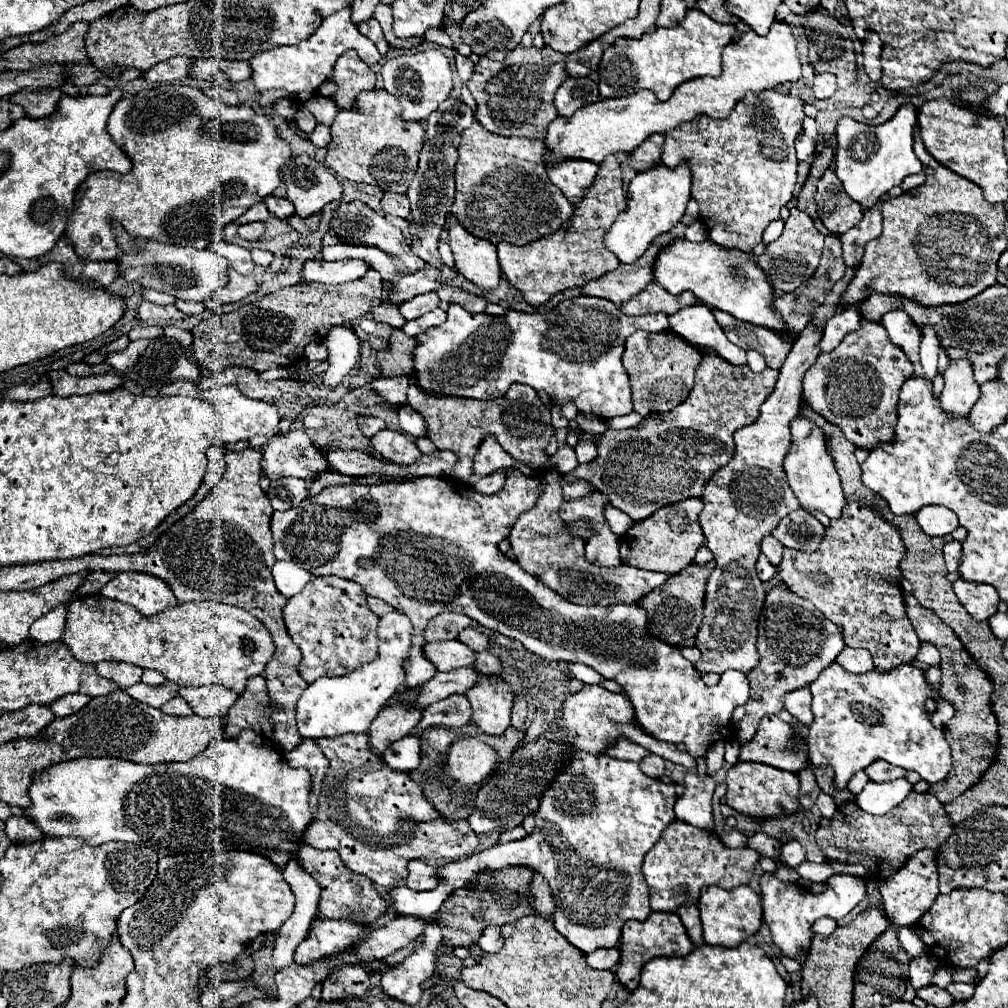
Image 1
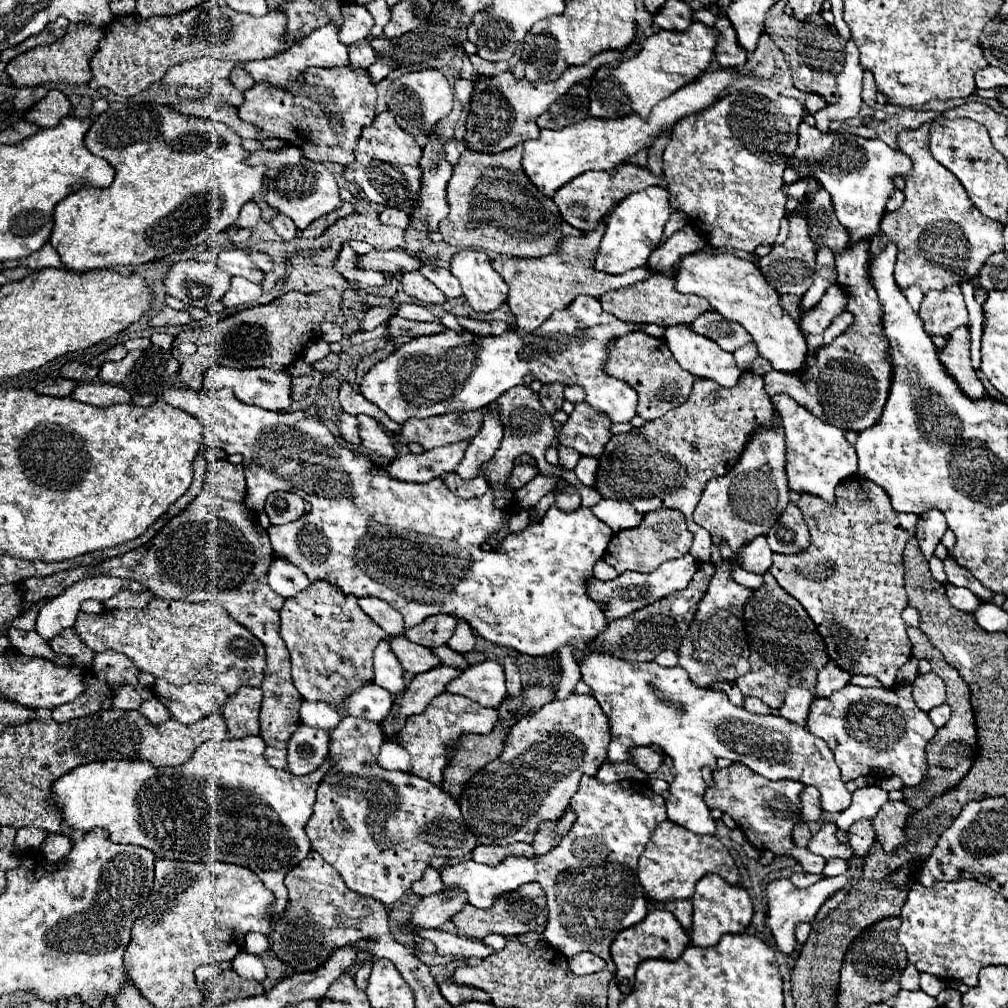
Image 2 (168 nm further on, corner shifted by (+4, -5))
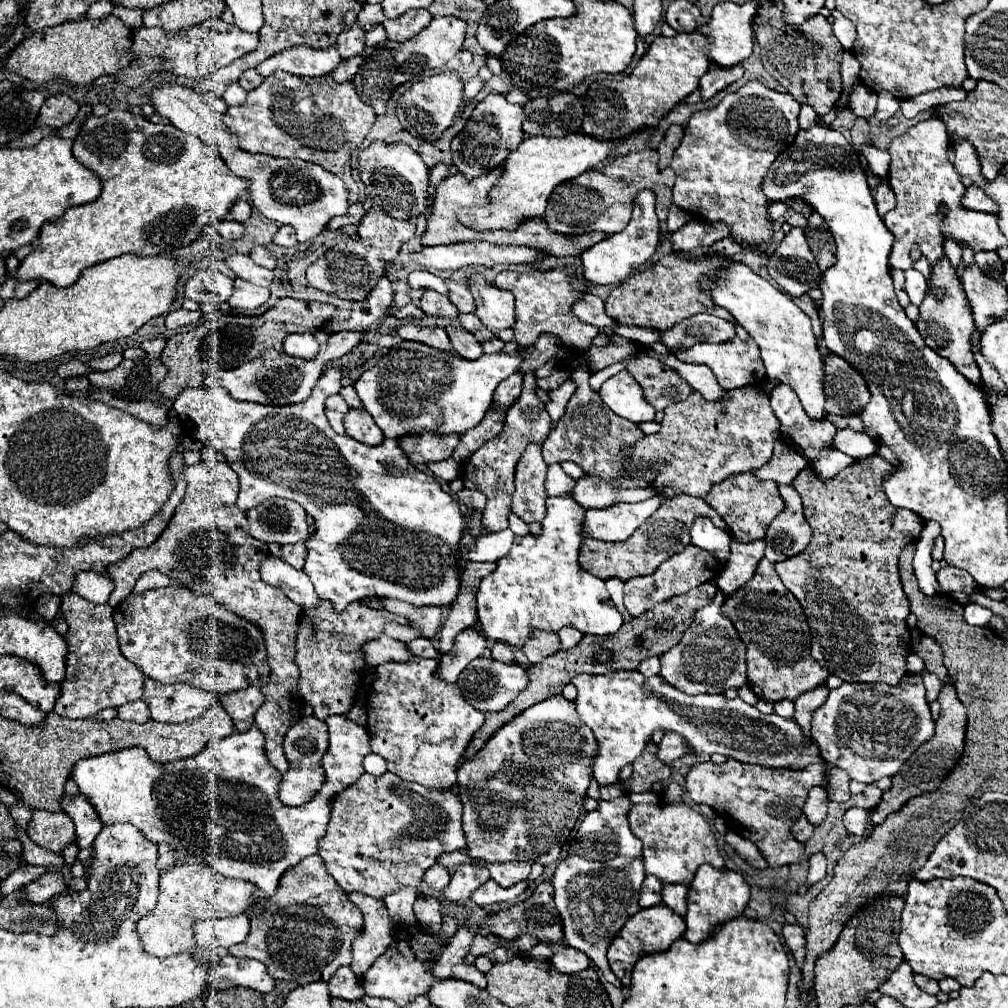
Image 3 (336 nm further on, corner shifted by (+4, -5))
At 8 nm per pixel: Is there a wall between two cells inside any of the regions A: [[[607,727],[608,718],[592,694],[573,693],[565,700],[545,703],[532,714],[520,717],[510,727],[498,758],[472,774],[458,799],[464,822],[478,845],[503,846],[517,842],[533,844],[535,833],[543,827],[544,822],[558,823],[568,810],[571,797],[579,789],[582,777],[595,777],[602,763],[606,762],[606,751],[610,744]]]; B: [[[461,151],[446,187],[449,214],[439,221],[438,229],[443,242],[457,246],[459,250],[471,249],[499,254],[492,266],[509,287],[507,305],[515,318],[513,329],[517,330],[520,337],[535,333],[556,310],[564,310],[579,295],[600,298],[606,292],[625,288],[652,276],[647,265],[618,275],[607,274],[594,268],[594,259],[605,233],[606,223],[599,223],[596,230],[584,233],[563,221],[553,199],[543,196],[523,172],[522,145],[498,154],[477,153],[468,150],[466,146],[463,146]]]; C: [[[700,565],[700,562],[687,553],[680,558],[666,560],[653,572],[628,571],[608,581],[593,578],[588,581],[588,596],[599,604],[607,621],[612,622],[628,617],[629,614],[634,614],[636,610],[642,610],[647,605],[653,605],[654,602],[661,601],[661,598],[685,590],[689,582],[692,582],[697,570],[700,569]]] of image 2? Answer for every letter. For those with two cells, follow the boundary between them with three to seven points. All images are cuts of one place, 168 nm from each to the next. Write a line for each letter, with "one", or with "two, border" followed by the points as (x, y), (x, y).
A: one
B: two, border (583, 232), (564, 237), (556, 250), (541, 257), (499, 255)
C: one

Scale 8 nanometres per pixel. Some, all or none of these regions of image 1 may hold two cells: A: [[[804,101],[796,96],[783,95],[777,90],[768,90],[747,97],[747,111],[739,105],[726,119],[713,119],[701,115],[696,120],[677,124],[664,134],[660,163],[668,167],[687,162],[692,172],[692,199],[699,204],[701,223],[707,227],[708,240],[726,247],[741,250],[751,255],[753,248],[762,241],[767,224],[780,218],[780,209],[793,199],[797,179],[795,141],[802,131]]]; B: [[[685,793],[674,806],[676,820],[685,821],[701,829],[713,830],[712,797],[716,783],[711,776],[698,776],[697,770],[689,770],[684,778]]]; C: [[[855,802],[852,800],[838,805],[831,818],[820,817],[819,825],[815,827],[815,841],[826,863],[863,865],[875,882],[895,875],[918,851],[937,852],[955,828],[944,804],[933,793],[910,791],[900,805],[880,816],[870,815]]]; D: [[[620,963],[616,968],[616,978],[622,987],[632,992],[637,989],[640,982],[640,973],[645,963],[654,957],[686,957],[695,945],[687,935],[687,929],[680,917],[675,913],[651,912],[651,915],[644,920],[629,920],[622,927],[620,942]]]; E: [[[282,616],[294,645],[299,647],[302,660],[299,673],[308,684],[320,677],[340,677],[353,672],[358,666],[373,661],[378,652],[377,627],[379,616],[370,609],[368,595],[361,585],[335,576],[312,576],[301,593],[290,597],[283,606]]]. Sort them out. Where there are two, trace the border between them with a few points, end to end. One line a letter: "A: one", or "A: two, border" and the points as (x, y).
A: one
B: one
C: one
D: one
E: one

